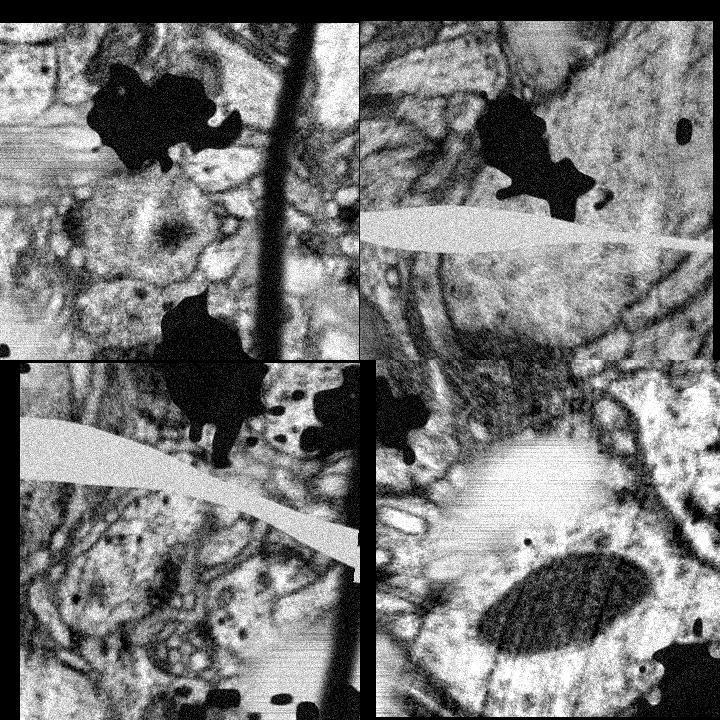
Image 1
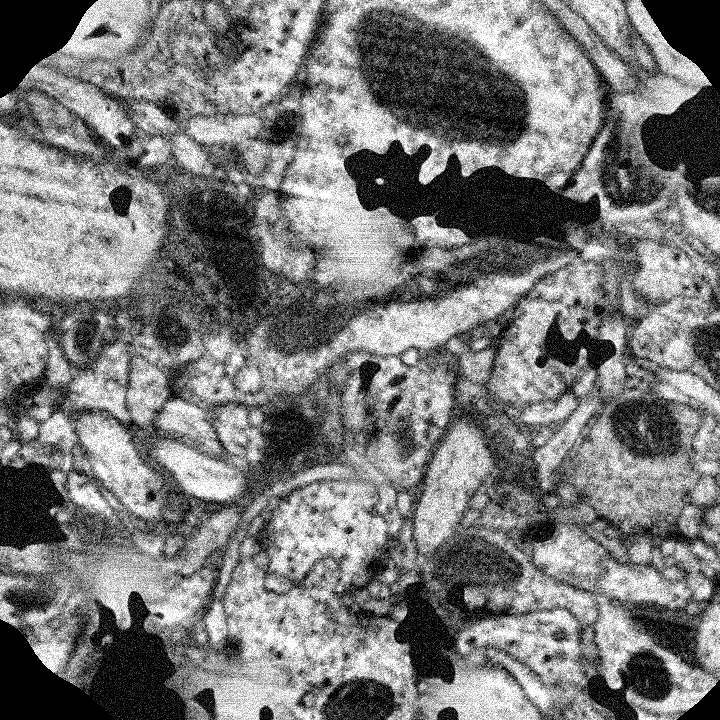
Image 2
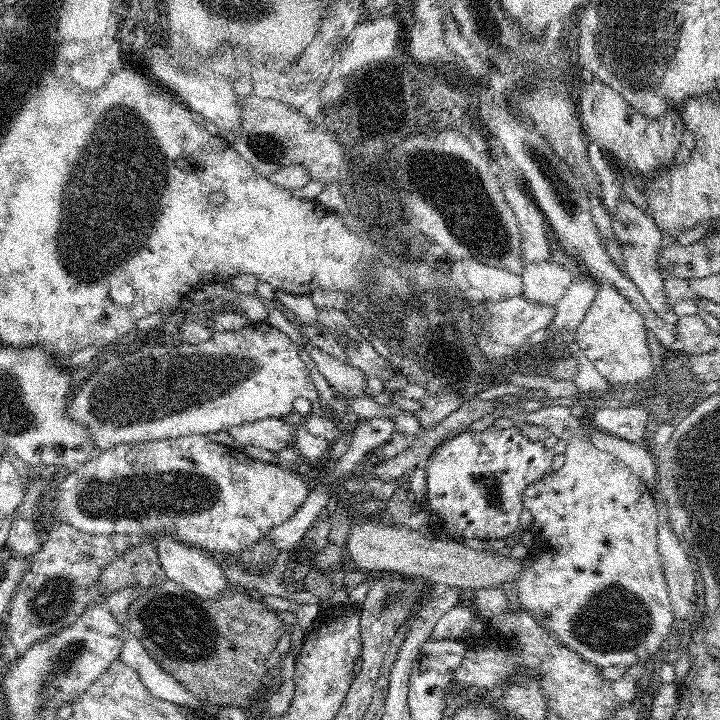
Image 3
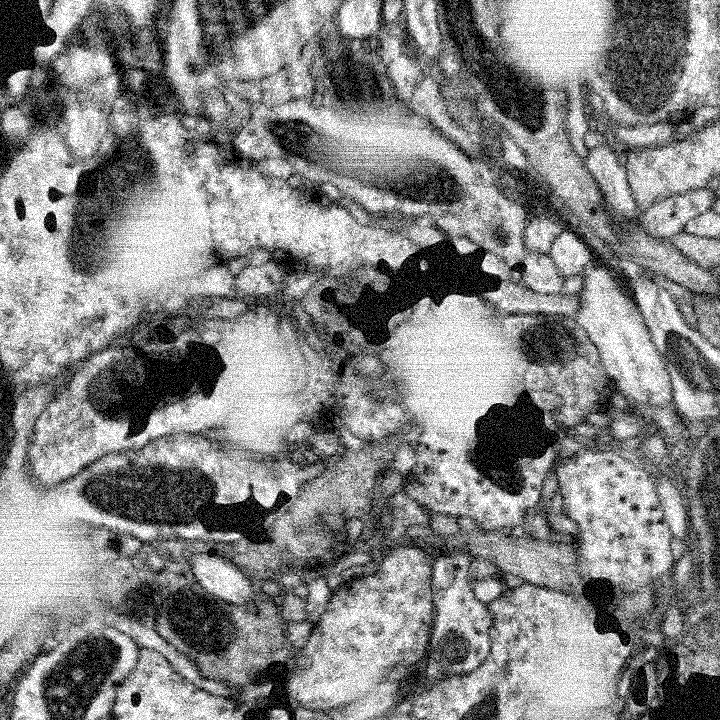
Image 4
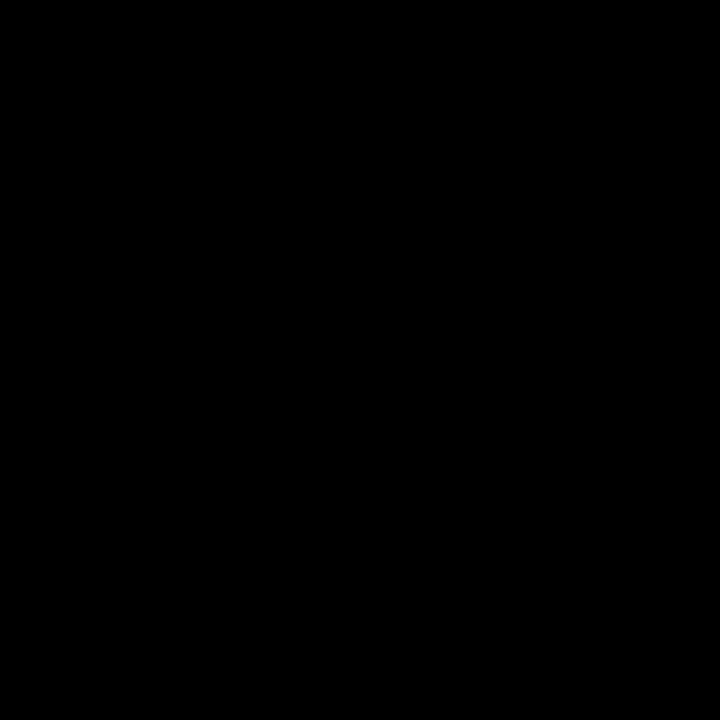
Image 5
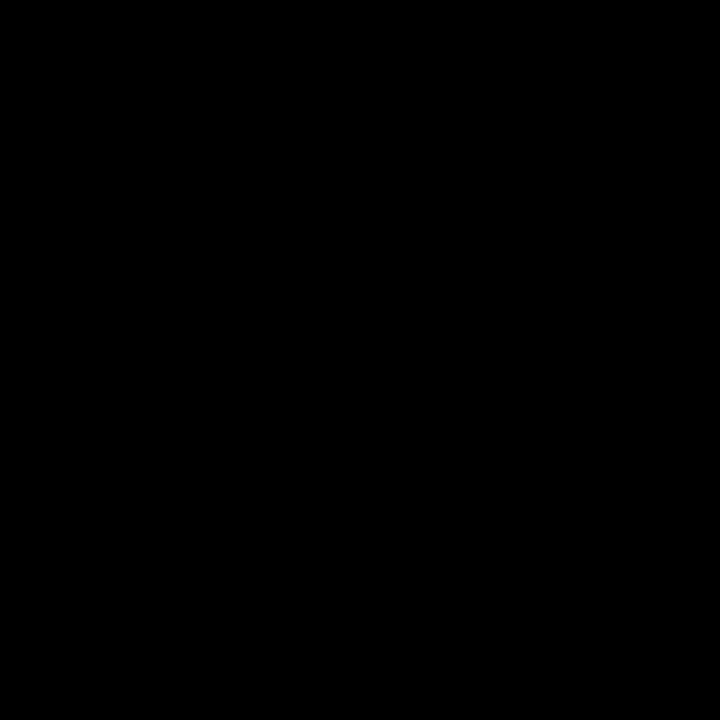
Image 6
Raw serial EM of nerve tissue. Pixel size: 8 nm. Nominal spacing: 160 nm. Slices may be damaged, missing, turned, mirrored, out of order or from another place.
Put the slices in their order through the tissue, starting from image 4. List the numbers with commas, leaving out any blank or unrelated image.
4, 3, 2, 1

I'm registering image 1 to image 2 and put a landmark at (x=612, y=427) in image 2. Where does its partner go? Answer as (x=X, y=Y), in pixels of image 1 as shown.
(x=186, y=212)

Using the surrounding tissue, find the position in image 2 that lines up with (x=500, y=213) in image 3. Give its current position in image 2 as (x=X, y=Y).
(x=146, y=342)

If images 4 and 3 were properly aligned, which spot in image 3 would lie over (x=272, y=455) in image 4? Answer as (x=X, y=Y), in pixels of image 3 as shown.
(x=278, y=466)

